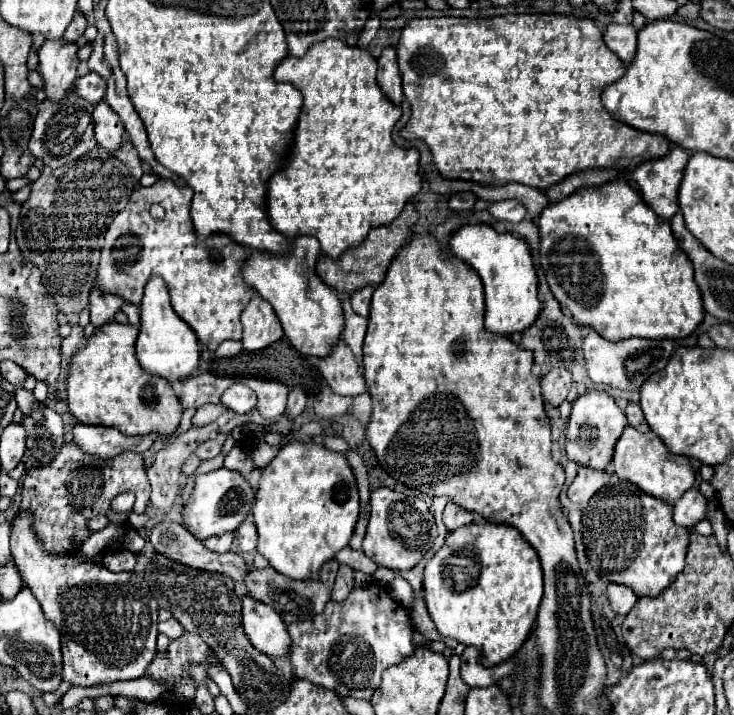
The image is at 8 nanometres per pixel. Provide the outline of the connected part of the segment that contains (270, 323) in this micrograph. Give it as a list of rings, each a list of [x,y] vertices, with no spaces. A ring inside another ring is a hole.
[[[254,295],[254,299],[250,299],[246,309],[242,311],[242,329],[242,345],[248,351],[264,349],[284,335],[272,305],[260,295]]]

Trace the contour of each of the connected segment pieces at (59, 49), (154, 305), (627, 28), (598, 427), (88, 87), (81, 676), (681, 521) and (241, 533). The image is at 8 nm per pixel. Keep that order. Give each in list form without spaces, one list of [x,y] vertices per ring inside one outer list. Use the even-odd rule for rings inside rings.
[[[46,39],[38,49],[40,75],[46,81],[46,99],[60,101],[78,77],[78,45],[64,39]]]
[[[158,277],[150,279],[144,287],[144,297],[140,303],[140,335],[136,341],[136,355],[140,365],[148,373],[154,373],[168,381],[178,381],[182,377],[188,377],[198,367],[200,347],[196,333],[176,315],[176,311],[170,305],[168,287]]]
[[[612,23],[604,31],[604,41],[606,41],[608,49],[614,51],[628,65],[636,53],[636,35],[638,35],[638,31],[632,25]]]
[[[586,391],[572,405],[572,415],[566,429],[566,455],[570,461],[604,471],[612,461],[612,449],[628,425],[624,411],[606,391]]]
[[[88,73],[84,77],[78,77],[76,85],[78,85],[78,95],[86,99],[90,105],[100,103],[106,95],[106,81],[98,73]]]
[[[22,511],[12,519],[10,547],[20,575],[40,601],[46,619],[50,619],[62,635],[64,681],[72,685],[92,687],[124,679],[140,679],[148,663],[156,655],[158,637],[158,603],[140,591],[128,589],[128,581],[136,573],[112,573],[92,561],[80,563],[72,553],[52,555],[44,551],[34,531],[34,515]]]
[[[694,487],[674,503],[674,521],[686,529],[694,529],[696,523],[706,519],[706,507],[704,495]]]
[[[246,519],[238,529],[236,529],[236,539],[242,551],[254,551],[256,543],[258,543],[258,533],[256,533],[256,525],[250,519]]]

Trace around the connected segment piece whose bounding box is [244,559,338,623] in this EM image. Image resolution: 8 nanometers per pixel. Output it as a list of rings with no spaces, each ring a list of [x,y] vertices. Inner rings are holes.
[[[336,559],[324,563],[324,569],[316,579],[302,579],[302,581],[288,579],[286,575],[280,575],[272,567],[266,567],[266,569],[252,567],[252,571],[248,571],[248,579],[244,579],[244,587],[248,595],[256,597],[256,601],[270,605],[284,619],[284,623],[296,623],[302,619],[312,619],[312,615],[322,613],[324,605],[330,601],[330,591],[334,587],[336,573],[338,573]]]

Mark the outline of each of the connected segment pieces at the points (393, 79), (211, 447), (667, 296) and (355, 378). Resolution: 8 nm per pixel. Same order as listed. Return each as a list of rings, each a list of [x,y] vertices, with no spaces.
[[[384,49],[382,51],[382,55],[378,59],[376,79],[378,79],[378,85],[382,87],[382,91],[390,97],[390,101],[400,105],[404,93],[402,93],[402,75],[398,71],[394,49]]]
[[[216,433],[214,437],[210,437],[202,445],[198,445],[198,449],[194,453],[198,459],[214,459],[222,451],[224,441],[226,441],[226,433]]]
[[[624,179],[572,193],[568,199],[550,203],[540,219],[540,263],[550,291],[558,303],[584,327],[592,327],[604,339],[682,339],[704,321],[700,289],[694,280],[692,263],[680,251],[670,223],[658,217]]]
[[[340,341],[326,359],[320,359],[318,367],[336,395],[356,397],[368,391],[362,369],[344,341]]]

